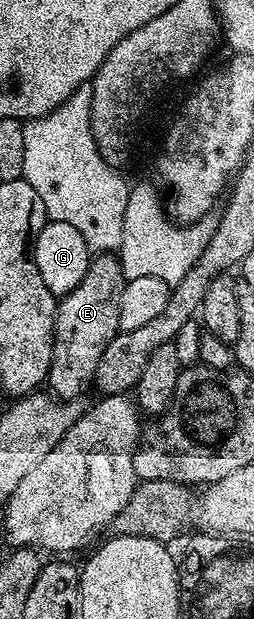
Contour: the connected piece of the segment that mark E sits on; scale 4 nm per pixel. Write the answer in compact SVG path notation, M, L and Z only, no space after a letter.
M98 255L93 258L80 283L58 301L58 310L54 313L54 346L52 347L52 363L48 378L48 389L53 396L67 402L73 402L93 382L96 363L100 363L100 355L104 355L104 347L112 343L119 333L118 308L124 278L119 258L114 255Z

